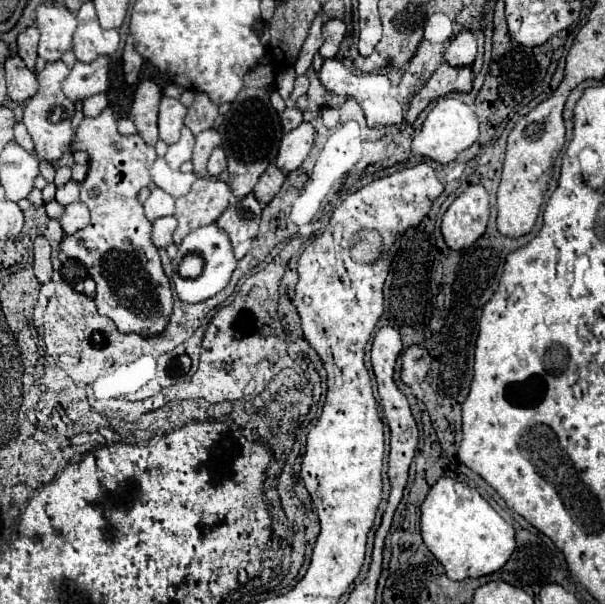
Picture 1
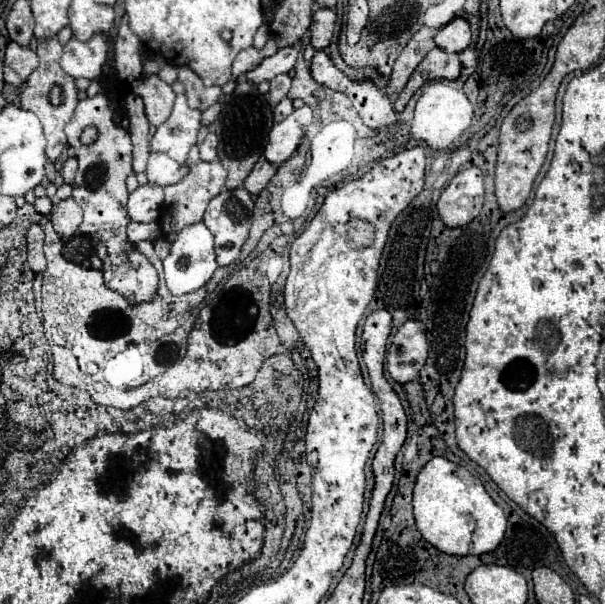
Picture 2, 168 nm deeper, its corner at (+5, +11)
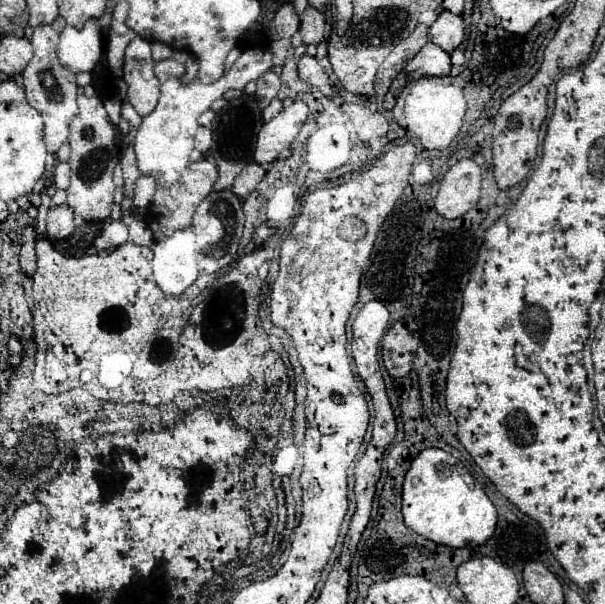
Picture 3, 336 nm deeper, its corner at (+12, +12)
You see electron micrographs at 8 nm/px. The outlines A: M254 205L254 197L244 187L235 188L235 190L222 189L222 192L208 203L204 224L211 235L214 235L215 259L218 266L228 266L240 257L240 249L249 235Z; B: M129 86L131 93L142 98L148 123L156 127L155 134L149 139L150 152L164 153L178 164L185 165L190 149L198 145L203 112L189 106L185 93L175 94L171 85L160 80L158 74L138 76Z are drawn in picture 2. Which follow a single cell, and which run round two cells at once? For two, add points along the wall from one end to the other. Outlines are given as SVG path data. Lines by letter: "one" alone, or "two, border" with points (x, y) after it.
A: one
B: two, border (177, 95), (169, 115), (156, 127)

